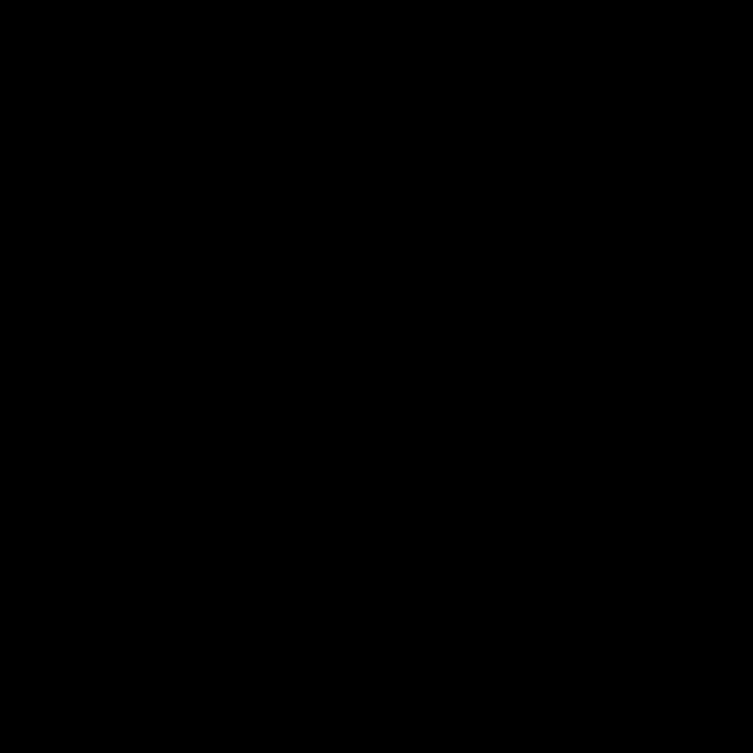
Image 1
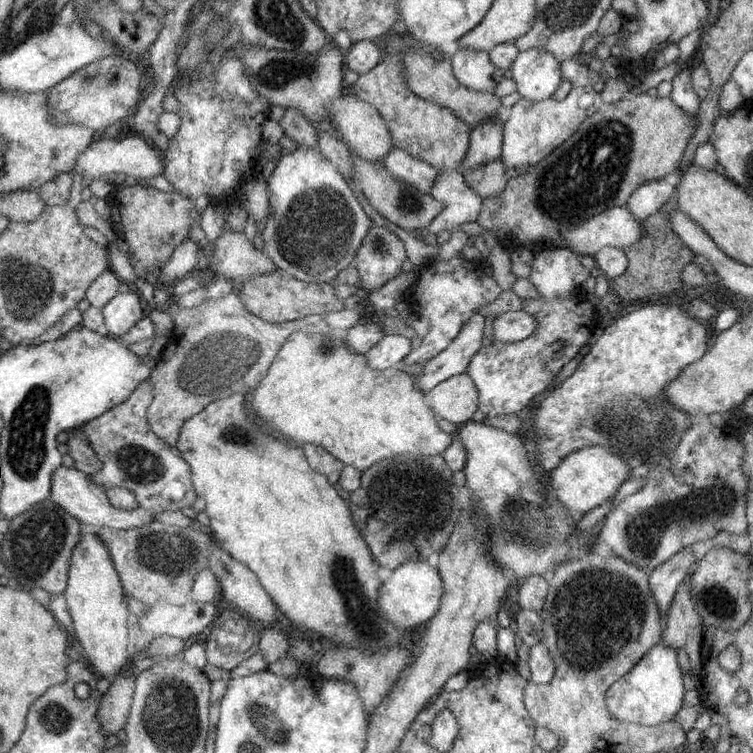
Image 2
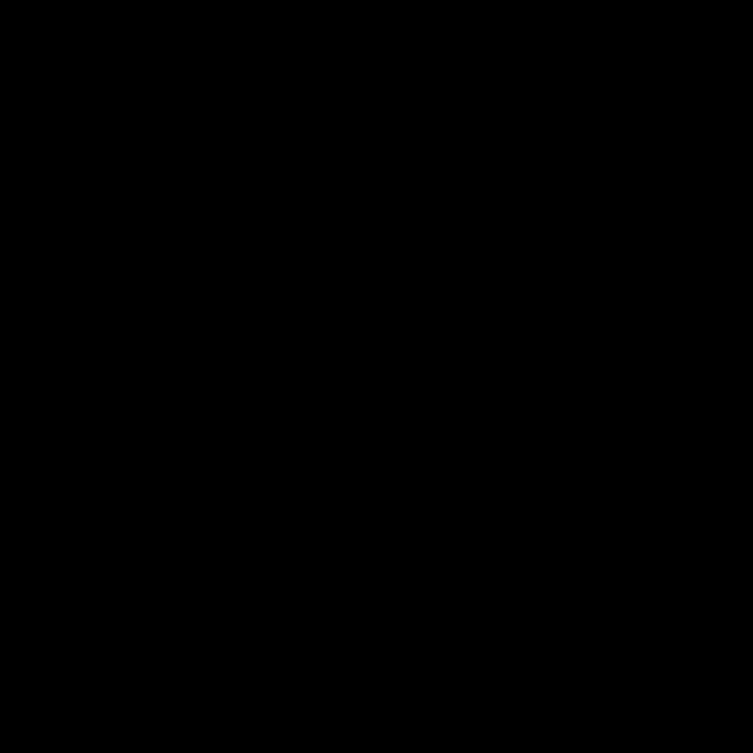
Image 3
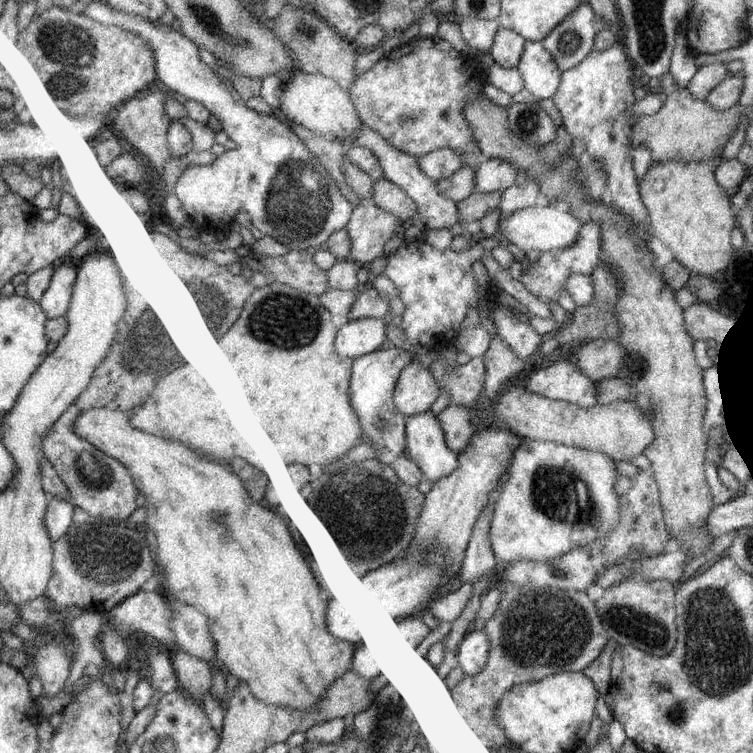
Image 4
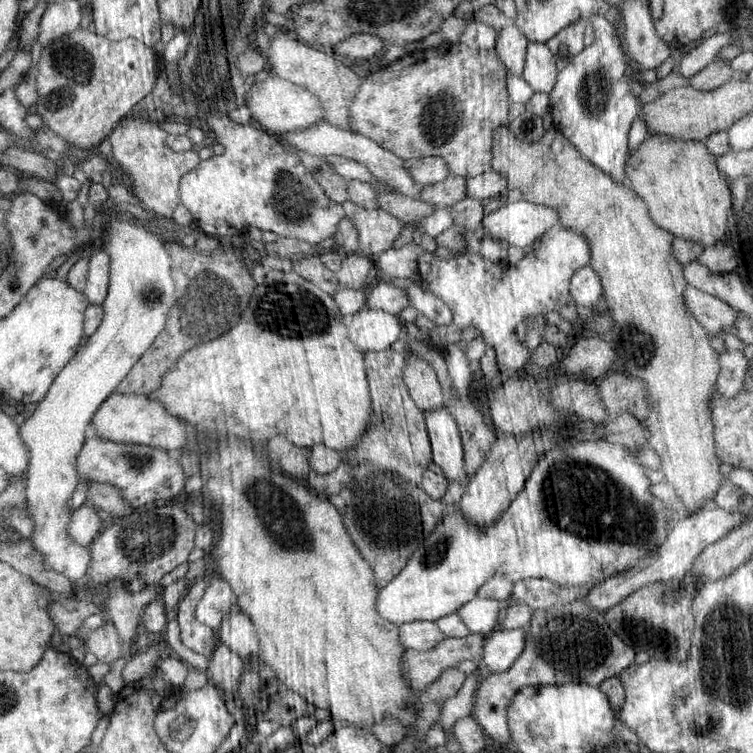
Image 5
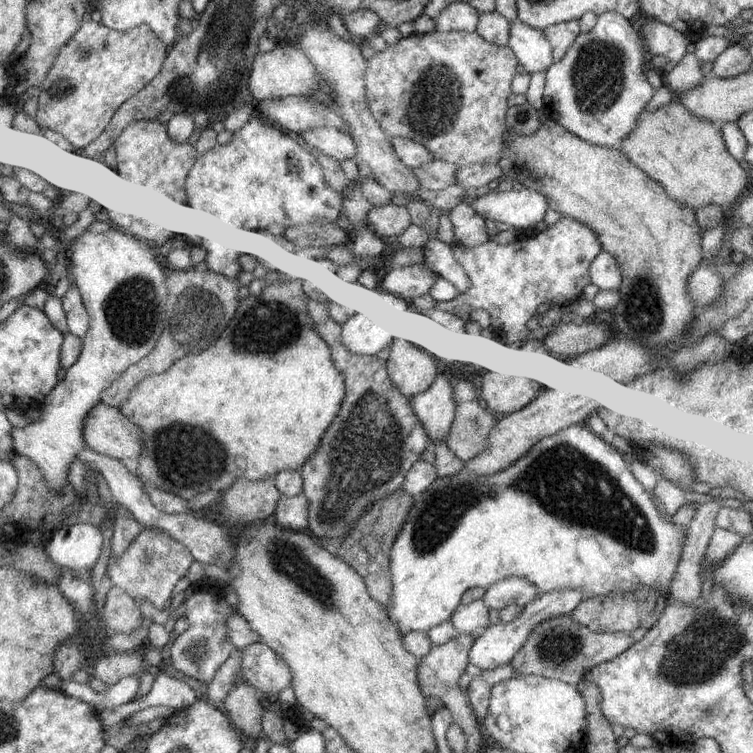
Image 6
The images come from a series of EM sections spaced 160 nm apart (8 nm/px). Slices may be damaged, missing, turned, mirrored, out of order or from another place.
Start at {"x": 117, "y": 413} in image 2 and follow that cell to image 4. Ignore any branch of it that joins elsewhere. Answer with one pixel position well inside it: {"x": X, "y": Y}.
{"x": 101, "y": 485}

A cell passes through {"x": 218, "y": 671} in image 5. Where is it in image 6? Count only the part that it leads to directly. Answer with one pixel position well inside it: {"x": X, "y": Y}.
{"x": 243, "y": 702}

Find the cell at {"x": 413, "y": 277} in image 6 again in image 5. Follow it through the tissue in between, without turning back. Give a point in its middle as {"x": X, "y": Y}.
{"x": 387, "y": 298}

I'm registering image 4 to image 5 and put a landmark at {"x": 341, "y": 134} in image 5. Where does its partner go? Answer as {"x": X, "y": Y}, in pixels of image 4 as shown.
{"x": 352, "y": 126}

